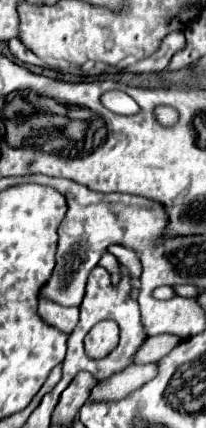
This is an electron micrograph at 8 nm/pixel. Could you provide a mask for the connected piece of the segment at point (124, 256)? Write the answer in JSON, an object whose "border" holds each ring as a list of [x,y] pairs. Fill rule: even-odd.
{"border":[[[109,245],[109,253],[113,253],[123,267],[127,267],[127,271],[131,273],[133,279],[141,277],[141,263],[139,263],[137,253],[133,253],[133,249],[127,249],[121,245]]]}

